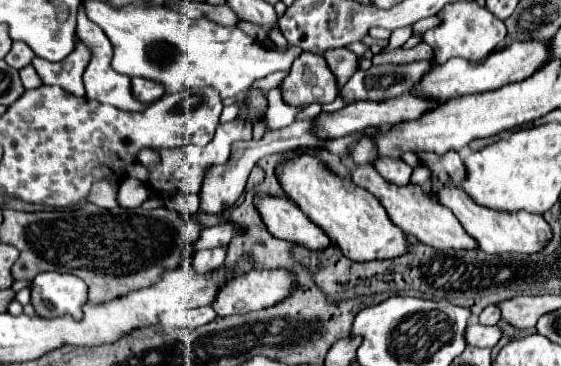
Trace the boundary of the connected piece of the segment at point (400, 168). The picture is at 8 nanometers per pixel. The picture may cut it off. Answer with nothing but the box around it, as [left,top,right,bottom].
[374,158,412,186]

